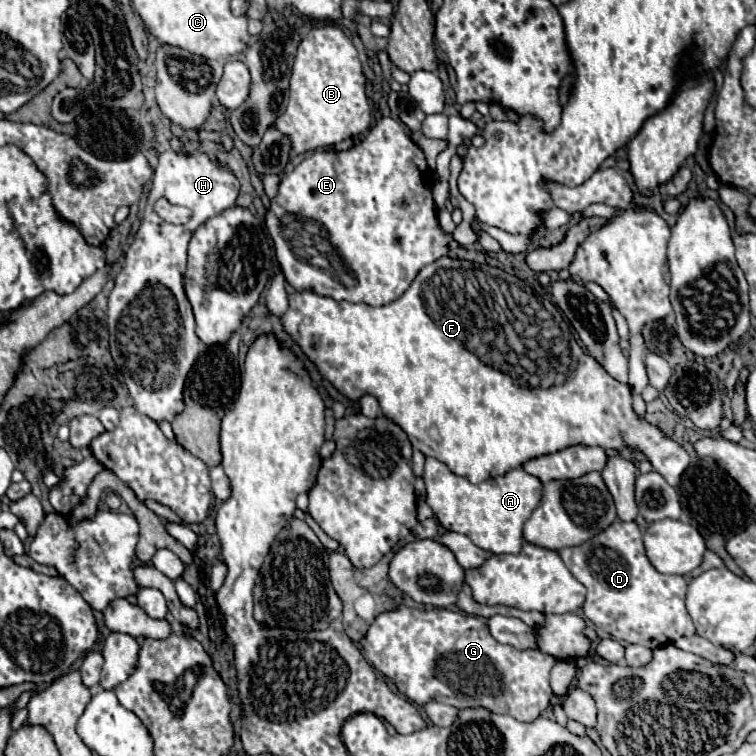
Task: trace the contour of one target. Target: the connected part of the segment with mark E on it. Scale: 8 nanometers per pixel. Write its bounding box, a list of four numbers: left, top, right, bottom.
[266,117,452,305]

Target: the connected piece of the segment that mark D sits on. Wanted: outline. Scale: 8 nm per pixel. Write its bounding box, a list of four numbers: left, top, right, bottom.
[558,521,694,649]

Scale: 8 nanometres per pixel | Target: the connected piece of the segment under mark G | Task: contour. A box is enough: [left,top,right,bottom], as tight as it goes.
[362,607,558,721]

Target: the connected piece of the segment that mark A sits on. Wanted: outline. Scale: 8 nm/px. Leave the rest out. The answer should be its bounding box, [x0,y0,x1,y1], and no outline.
[424,457,542,553]

